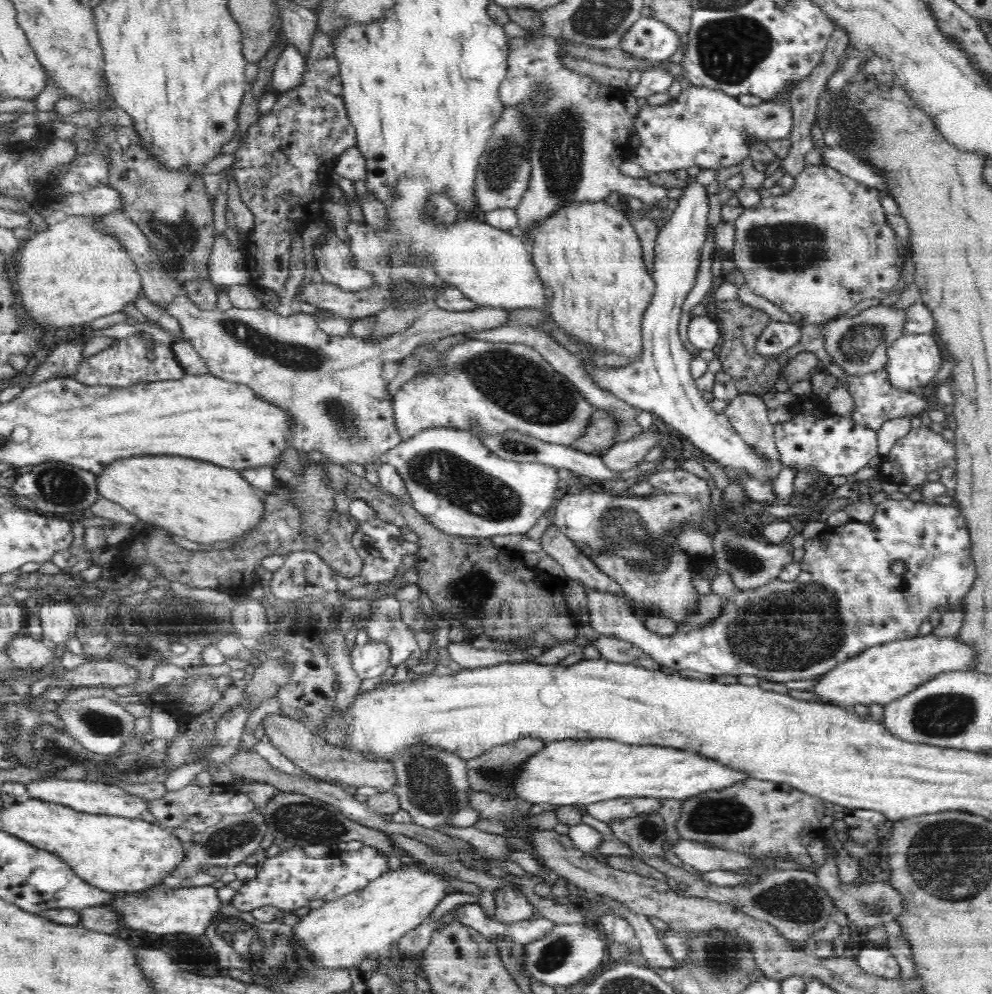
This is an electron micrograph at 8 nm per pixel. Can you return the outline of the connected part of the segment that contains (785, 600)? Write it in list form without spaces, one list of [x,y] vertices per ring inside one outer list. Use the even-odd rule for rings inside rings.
[[[887,498],[877,504],[871,527],[868,523],[850,519],[838,528],[840,534],[834,540],[805,540],[805,554],[800,562],[802,572],[794,582],[778,580],[753,591],[736,590],[724,602],[720,616],[690,632],[678,632],[671,637],[658,636],[650,632],[644,618],[631,603],[585,588],[591,615],[589,624],[600,635],[633,642],[658,664],[677,671],[694,670],[714,677],[744,674],[785,683],[820,677],[869,648],[919,634],[918,628],[936,608],[946,606],[946,613],[959,609],[960,598],[970,592],[976,580],[971,534],[959,502],[927,505],[907,498]],[[896,562],[906,566],[904,574],[892,572],[892,564]]]

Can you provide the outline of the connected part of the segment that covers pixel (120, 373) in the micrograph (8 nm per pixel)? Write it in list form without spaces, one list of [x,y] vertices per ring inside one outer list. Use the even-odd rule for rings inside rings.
[[[139,334],[134,338],[128,338],[128,340],[119,340],[117,345],[108,347],[82,362],[74,378],[82,385],[91,388],[124,390],[124,388],[132,388],[132,386],[156,384],[158,382],[180,382],[181,378],[186,375],[168,346],[161,346],[156,343],[155,355],[154,360],[148,360],[145,342]]]

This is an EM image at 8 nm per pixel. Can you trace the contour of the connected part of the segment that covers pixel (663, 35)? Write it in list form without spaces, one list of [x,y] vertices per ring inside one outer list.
[[[651,16],[639,18],[622,36],[618,49],[634,61],[658,63],[669,60],[680,45],[679,34]]]

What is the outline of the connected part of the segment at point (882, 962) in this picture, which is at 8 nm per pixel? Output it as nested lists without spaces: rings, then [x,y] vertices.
[[[868,944],[857,956],[857,963],[866,972],[883,976],[884,978],[894,978],[899,975],[900,967],[896,962],[892,952],[883,944]]]

